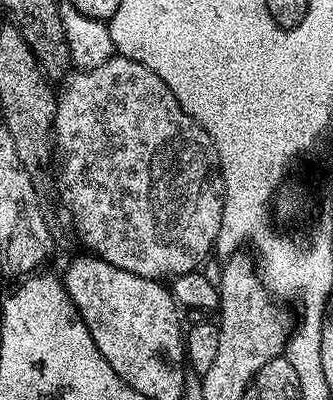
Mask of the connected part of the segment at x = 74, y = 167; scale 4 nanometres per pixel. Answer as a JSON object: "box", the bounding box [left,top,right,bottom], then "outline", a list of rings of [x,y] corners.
{"box":[54,55,226,279],"outline":[[[115,55],[91,69],[78,69],[71,72],[61,85],[62,90],[57,90],[54,106],[54,143],[57,160],[62,160],[62,197],[74,216],[74,229],[78,232],[79,239],[90,248],[87,250],[101,261],[112,263],[112,267],[132,271],[132,275],[141,277],[173,279],[182,273],[197,270],[201,261],[210,252],[215,252],[220,235],[220,215],[224,211],[226,198],[218,152],[209,133],[184,112],[176,95],[172,95],[168,83],[164,83],[164,79],[156,75],[156,71],[144,67],[144,63],[133,61],[130,57]]]}

